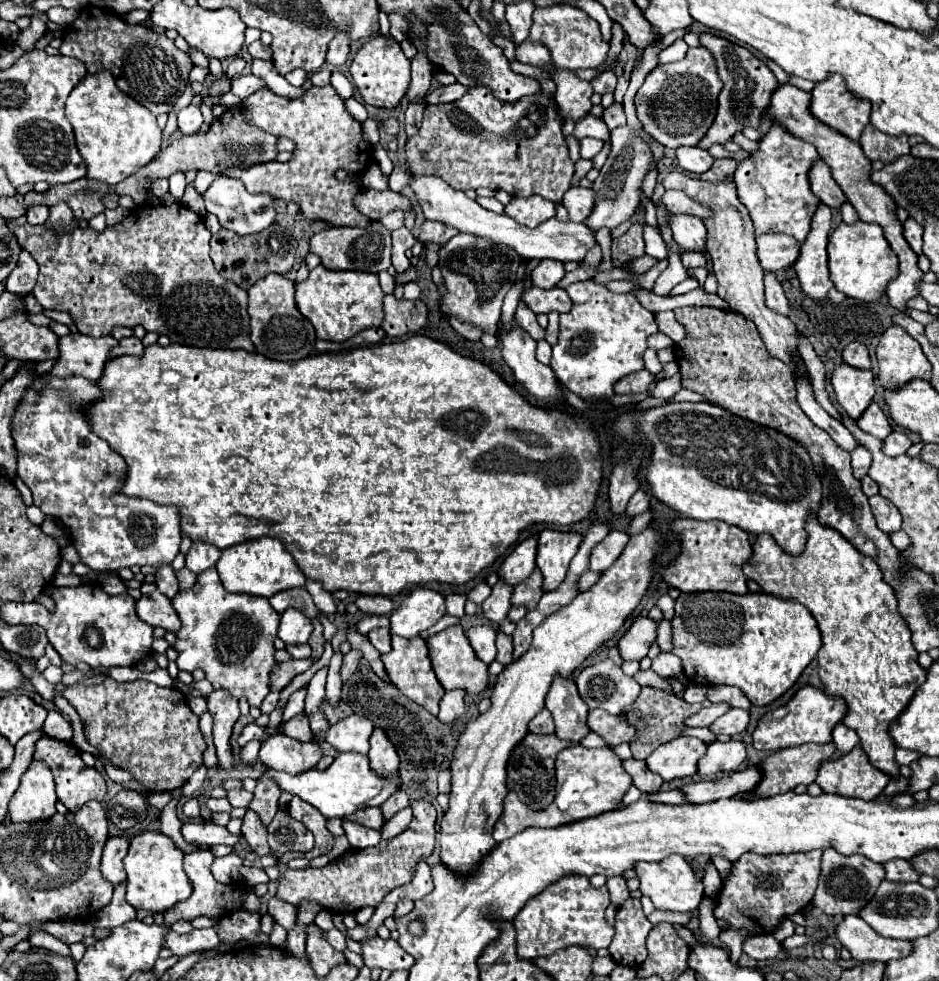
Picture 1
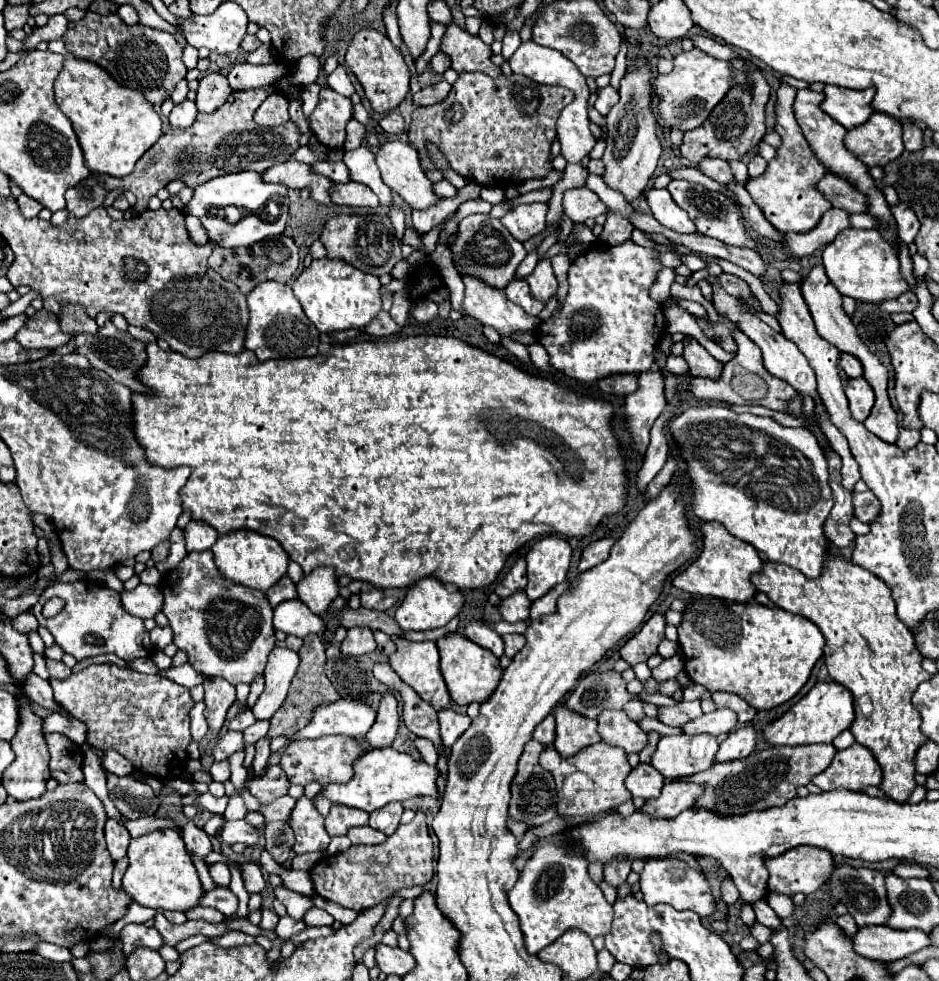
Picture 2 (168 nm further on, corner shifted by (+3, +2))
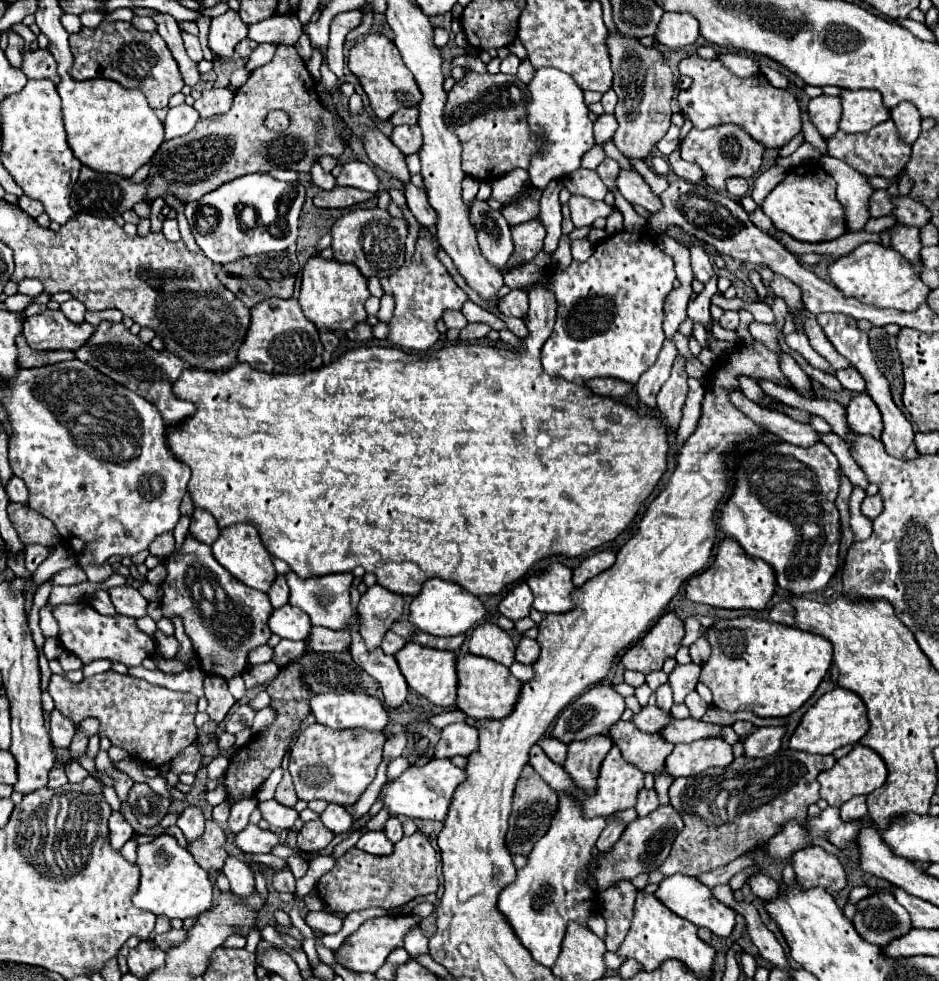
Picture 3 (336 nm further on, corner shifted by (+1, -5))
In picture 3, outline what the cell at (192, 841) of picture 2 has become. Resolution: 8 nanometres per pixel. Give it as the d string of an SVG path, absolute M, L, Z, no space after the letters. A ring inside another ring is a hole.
M188 806L182 816L178 818L178 828L184 832L188 842L200 840L204 834L204 816L200 812L200 808L196 806Z

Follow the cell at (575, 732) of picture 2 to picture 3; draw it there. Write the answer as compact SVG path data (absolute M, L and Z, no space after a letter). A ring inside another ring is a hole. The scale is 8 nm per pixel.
M606 734L592 736L588 740L574 740L568 744L564 770L572 776L574 784L590 792L596 786L600 762L612 748L612 740Z

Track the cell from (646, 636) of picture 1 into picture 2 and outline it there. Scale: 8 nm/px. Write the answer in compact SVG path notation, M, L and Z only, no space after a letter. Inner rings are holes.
M656 613L652 615L642 629L630 637L622 647L620 647L620 655L624 661L628 661L630 665L636 663L644 663L650 655L656 653L660 641L664 639L664 629L666 629L666 619L664 615Z

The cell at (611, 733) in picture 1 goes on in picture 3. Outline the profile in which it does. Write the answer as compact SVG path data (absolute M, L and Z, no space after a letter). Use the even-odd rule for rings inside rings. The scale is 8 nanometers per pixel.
M624 720L610 728L610 738L620 748L626 762L652 774L664 772L664 760L674 748L674 744L662 740L660 734L640 732L632 722Z

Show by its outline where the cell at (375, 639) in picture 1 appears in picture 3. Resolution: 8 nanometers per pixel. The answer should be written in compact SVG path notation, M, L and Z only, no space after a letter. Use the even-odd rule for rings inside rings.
M386 632L386 636L384 636L384 640L382 640L380 648L382 648L386 654L396 654L404 644L406 644L406 640L404 640L404 638L394 636L394 632Z

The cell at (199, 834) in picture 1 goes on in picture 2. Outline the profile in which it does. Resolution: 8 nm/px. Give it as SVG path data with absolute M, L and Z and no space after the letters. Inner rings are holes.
M244 819L242 821L228 821L224 831L220 833L220 839L228 845L234 845L234 843L244 843L248 847L256 845L258 839L260 839L260 831L258 827L252 827L250 823L246 823Z

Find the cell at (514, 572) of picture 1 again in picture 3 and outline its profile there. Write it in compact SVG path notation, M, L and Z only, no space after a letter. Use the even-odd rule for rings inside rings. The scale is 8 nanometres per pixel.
M520 582L502 598L498 610L502 616L516 622L516 620L528 616L530 606L532 606L532 592L530 592L526 582Z

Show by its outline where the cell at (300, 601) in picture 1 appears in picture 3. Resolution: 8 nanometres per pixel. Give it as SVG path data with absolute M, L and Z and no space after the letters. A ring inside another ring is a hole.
M278 576L276 578L276 582L272 584L272 588L270 588L270 592L268 592L268 598L270 598L270 602L272 602L272 606L274 608L282 608L286 602L288 602L288 584L286 584L286 576Z

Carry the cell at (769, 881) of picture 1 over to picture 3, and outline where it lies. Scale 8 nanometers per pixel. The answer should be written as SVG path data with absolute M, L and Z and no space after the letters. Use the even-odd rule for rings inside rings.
M820 846L800 850L790 858L790 862L796 872L796 880L804 890L820 886L828 894L836 894L846 886L846 872L842 864Z

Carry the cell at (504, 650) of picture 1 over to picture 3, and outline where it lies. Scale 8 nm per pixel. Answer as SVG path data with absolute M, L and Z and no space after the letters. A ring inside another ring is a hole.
M522 638L516 646L516 662L522 662L522 664L532 664L540 654L540 646L536 640L530 640L530 638Z

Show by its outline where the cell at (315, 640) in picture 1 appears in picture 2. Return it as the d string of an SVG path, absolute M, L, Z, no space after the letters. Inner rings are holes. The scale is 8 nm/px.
M308 635L304 637L304 645L300 647L298 651L298 657L300 657L300 665L298 665L298 671L292 679L292 685L290 685L290 691L288 691L288 697L284 701L284 705L274 713L274 717L270 719L270 731L268 731L268 739L274 739L274 737L292 737L296 731L300 731L312 717L316 705L322 705L322 703L332 703L336 699L340 699L338 691L332 687L332 683L328 681L326 673L324 673L324 661L326 661L326 655L324 655L326 647L322 645L320 637L318 635Z

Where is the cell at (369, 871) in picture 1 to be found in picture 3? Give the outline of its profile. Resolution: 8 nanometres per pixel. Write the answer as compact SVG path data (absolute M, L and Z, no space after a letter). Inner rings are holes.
M418 830L412 836L404 836L400 842L396 842L390 856L374 856L362 852L356 846L350 848L342 858L336 860L336 866L318 880L316 892L318 898L330 906L332 912L350 914L374 906L390 910L410 902L416 896L436 892L436 864L436 852L430 840Z

